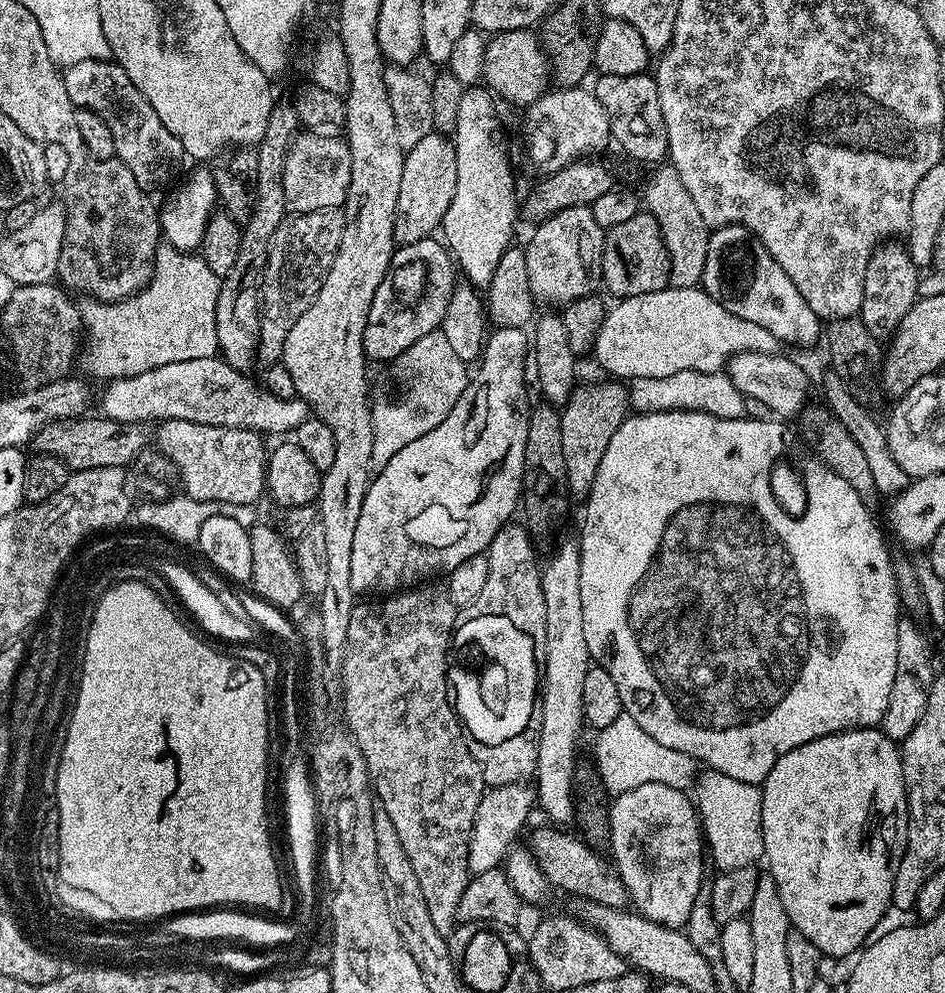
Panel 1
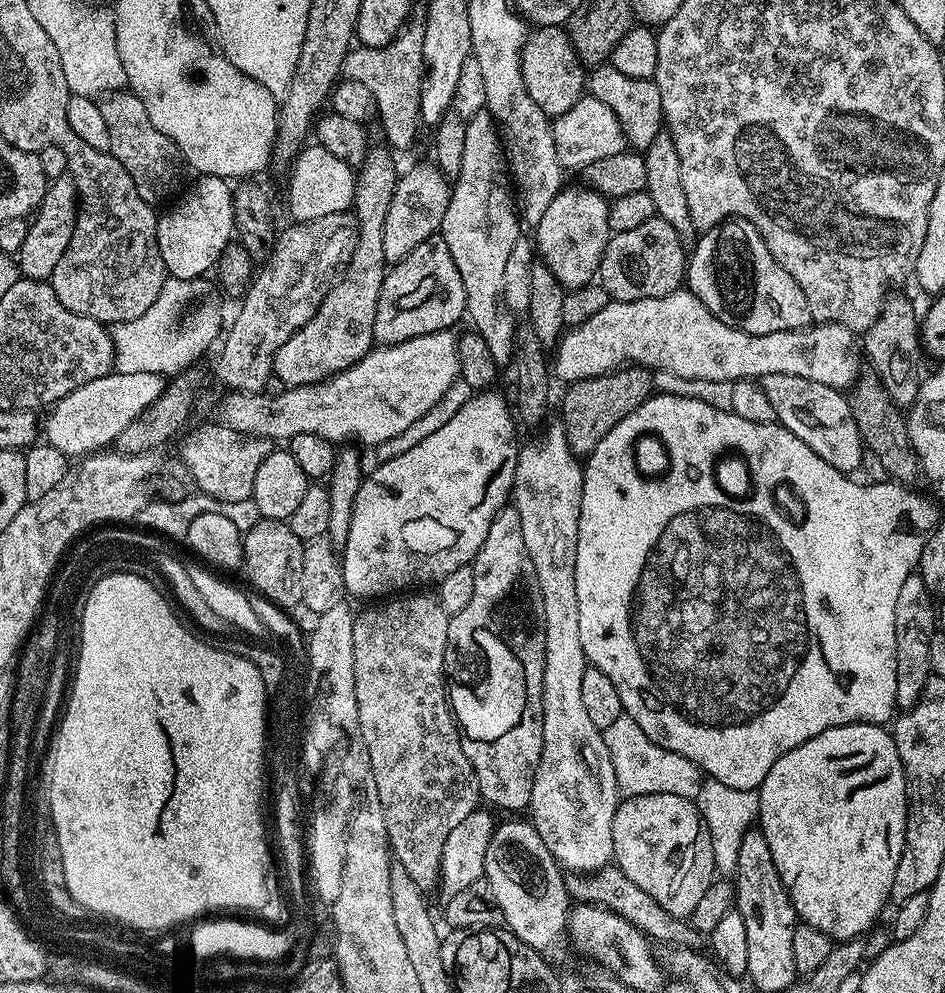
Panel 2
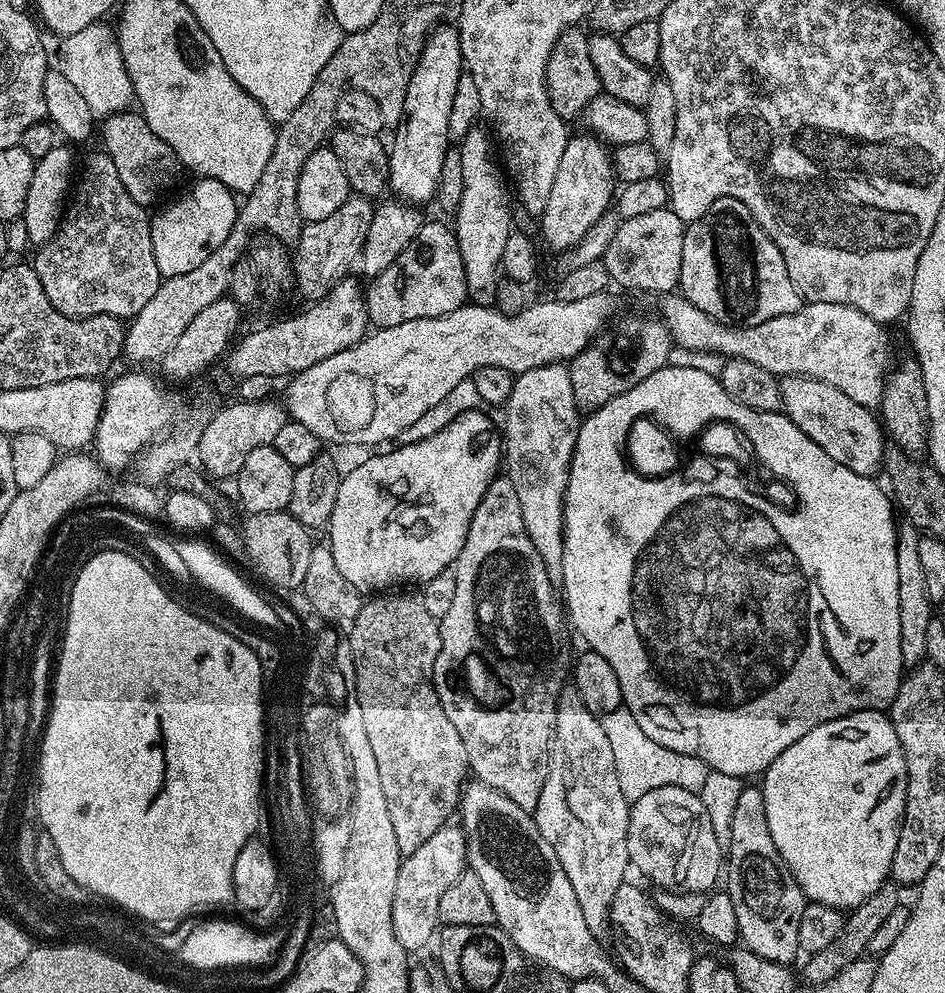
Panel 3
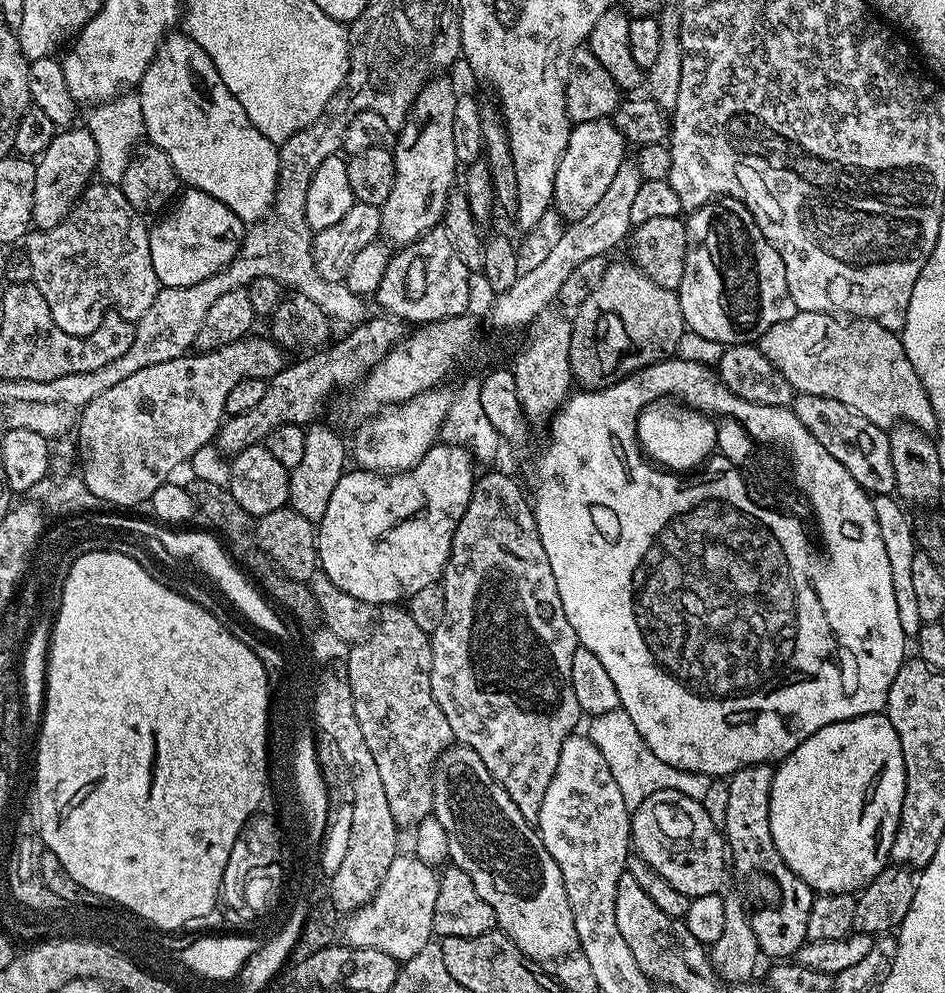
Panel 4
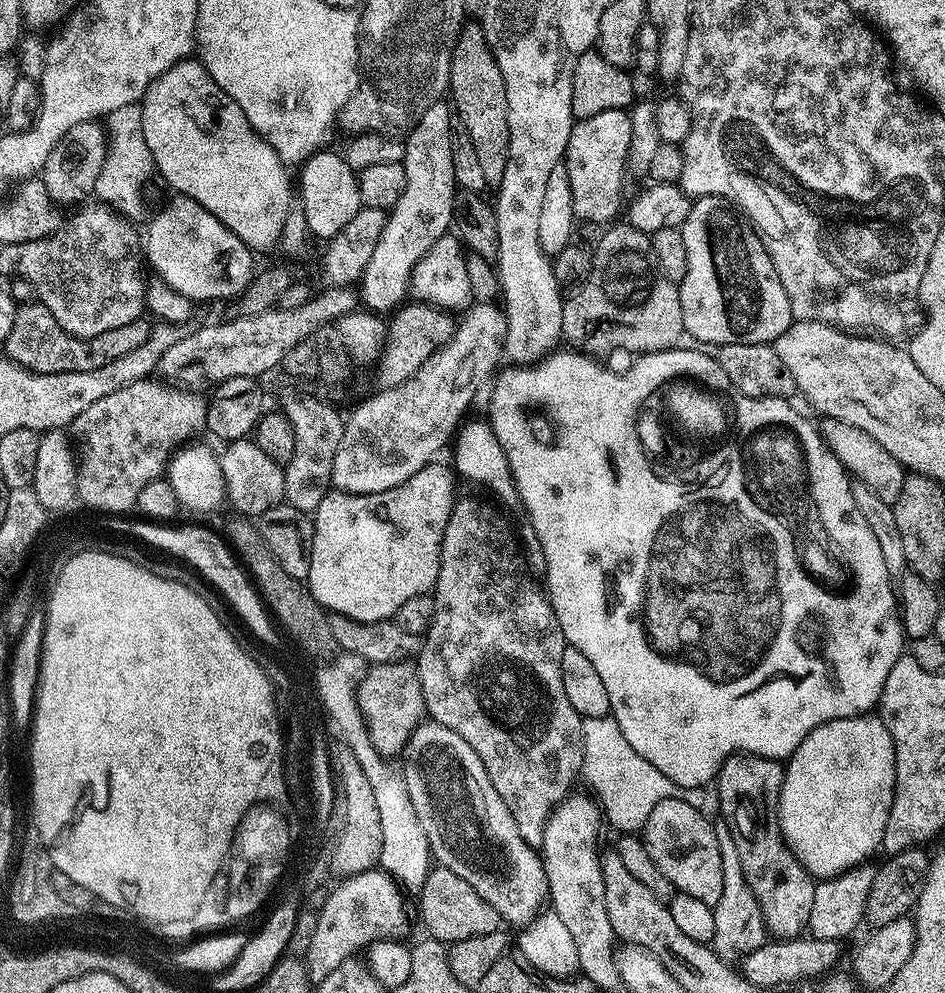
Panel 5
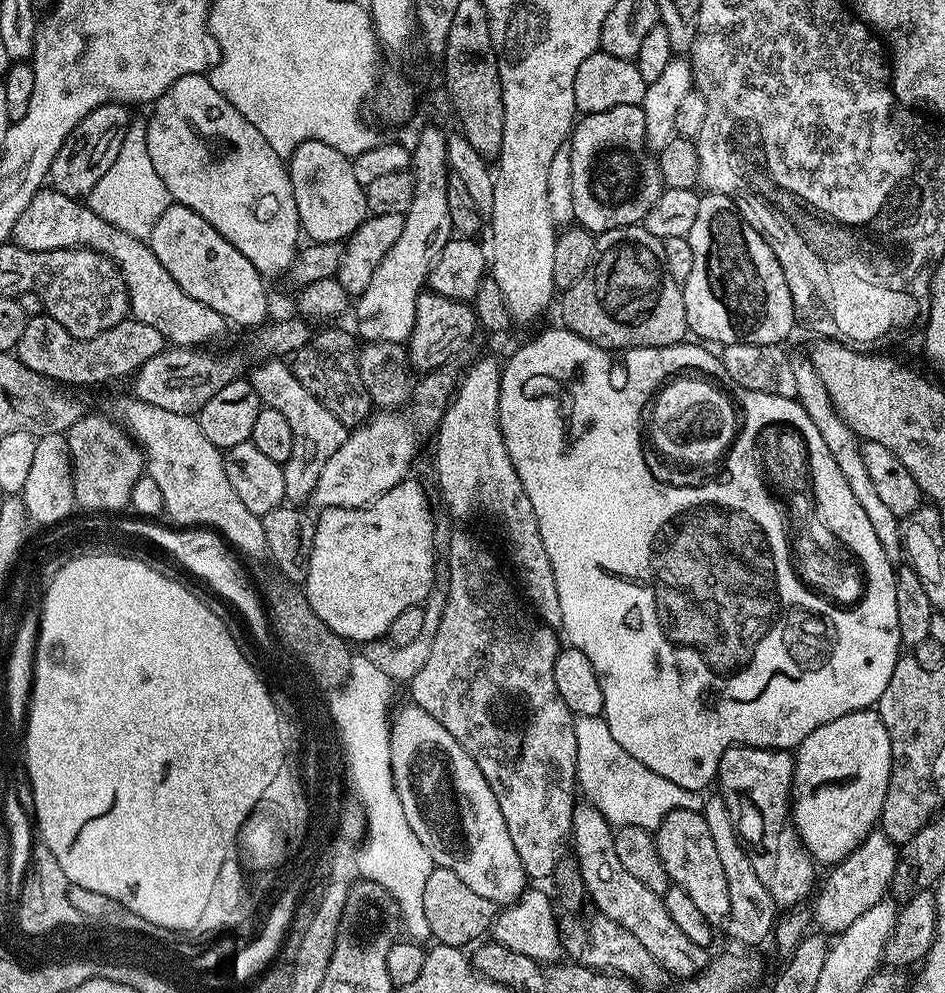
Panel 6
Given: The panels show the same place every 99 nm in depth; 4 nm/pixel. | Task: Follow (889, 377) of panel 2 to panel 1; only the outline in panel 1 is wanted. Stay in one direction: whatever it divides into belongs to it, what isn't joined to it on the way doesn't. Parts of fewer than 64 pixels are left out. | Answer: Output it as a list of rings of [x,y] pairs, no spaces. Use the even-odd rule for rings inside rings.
[[[885,242],[876,249],[866,266],[864,279],[864,297],[858,313],[858,319],[881,342],[887,341],[896,327],[906,318],[910,306],[914,306],[920,296],[921,269],[910,258],[905,245],[900,242]]]

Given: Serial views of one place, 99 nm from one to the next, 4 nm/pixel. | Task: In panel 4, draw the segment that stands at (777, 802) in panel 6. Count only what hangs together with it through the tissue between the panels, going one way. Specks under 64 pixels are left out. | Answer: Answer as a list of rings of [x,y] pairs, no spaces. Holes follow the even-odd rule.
[[[745,764],[727,777],[729,797],[722,832],[730,853],[730,876],[736,879],[734,892],[744,904],[750,930],[754,930],[754,938],[758,938],[761,953],[765,957],[792,958],[808,940],[806,922],[814,893],[786,866],[782,854],[778,854],[778,846],[774,846],[774,834],[770,834],[773,771],[772,764]]]

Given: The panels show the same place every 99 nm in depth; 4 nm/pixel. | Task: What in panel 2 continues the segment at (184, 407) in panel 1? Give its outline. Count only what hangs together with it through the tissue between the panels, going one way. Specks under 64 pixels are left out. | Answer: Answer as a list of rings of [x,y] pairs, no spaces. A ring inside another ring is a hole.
[[[431,330],[425,331],[423,334],[412,334],[409,340],[404,340],[401,344],[392,344],[389,348],[373,347],[368,351],[357,364],[352,364],[349,368],[344,368],[335,376],[329,376],[327,380],[319,380],[316,384],[298,384],[295,386],[285,387],[282,394],[277,396],[265,396],[260,392],[237,392],[229,391],[224,401],[220,404],[219,419],[227,424],[229,428],[233,428],[236,432],[243,432],[246,436],[253,438],[261,438],[260,436],[269,436],[272,440],[281,440],[287,442],[292,439],[294,434],[310,434],[316,432],[322,438],[333,442],[346,442],[349,437],[361,440],[364,444],[372,444],[371,446],[379,446],[385,443],[390,438],[397,436],[406,430],[406,426],[412,426],[414,422],[418,422],[418,418],[422,418],[422,414],[426,414],[426,410],[430,410],[442,398],[442,394],[446,394],[446,390],[450,390],[450,386],[457,380],[460,375],[460,359],[456,353],[457,337],[452,337],[451,331],[434,332]],[[115,370],[86,386],[78,386],[70,394],[51,405],[47,443],[53,444],[69,458],[83,458],[109,447],[128,423],[134,422],[144,410],[164,393],[165,377],[158,374],[122,374]]]

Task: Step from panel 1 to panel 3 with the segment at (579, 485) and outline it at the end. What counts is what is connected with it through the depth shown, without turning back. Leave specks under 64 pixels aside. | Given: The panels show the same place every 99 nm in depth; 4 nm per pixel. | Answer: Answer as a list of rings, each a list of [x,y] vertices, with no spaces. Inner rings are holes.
[[[628,316],[616,325],[613,323],[607,330],[601,331],[588,347],[572,357],[567,369],[574,386],[577,408],[601,408],[606,402],[615,400],[617,396],[638,386],[638,382],[650,378],[650,374],[671,361],[668,359],[672,356],[672,348],[674,349],[673,338],[663,319],[653,316]]]

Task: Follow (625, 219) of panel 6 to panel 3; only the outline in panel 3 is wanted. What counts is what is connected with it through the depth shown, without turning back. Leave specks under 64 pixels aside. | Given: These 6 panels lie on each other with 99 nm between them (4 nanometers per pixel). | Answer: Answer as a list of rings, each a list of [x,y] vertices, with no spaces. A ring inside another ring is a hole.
[[[573,135],[566,150],[562,150],[562,162],[558,162],[558,174],[554,174],[554,186],[550,198],[546,198],[546,210],[539,219],[540,236],[552,248],[573,248],[609,211],[614,200],[614,169],[612,152],[603,140],[591,135]]]

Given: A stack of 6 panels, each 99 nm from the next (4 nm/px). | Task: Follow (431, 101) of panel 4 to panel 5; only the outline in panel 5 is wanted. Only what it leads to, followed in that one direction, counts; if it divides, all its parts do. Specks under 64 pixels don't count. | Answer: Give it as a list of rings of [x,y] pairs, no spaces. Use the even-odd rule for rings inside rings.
[[[434,103],[403,141],[405,188],[387,213],[382,238],[378,238],[358,284],[358,296],[365,309],[388,314],[401,307],[410,292],[414,266],[453,227],[452,207],[458,191],[450,148],[453,119],[453,109],[447,103]]]

